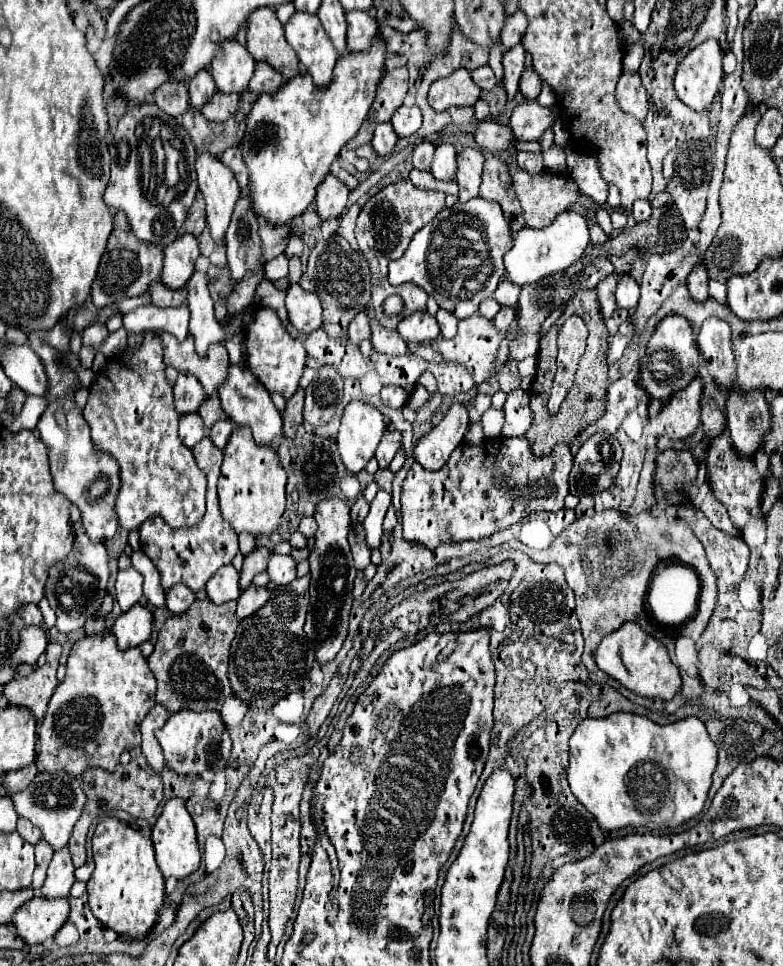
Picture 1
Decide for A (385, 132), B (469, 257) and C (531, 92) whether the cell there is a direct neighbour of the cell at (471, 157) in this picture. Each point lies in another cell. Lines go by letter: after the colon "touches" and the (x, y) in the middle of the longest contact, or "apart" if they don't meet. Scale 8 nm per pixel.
A: apart
B: touches (469, 199)
C: apart

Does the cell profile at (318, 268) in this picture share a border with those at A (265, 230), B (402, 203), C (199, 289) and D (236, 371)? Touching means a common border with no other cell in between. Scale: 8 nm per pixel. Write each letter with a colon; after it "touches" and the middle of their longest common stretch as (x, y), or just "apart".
A: apart
B: touches (369, 272)
C: apart
D: apart

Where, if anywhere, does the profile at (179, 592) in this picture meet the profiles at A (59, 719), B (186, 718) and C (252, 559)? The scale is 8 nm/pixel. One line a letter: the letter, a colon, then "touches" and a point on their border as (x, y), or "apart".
A: apart
B: apart
C: apart

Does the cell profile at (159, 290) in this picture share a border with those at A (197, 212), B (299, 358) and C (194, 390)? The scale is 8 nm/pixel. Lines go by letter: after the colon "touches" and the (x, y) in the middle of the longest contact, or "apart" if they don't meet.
A: apart
B: apart
C: apart

